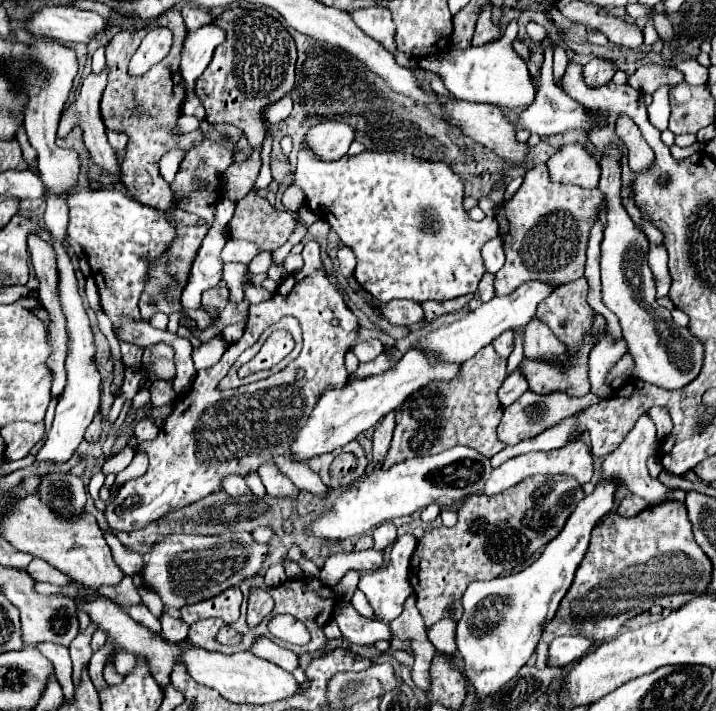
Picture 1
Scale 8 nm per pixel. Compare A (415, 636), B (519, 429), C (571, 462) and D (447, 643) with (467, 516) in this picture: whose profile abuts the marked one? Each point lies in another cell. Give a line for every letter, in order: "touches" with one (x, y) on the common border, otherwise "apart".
A: touches (419, 610)
B: apart
C: touches (536, 474)
D: touches (441, 619)

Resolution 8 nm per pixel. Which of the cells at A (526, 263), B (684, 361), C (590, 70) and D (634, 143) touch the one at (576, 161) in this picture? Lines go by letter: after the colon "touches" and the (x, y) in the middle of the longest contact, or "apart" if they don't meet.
A: touches (566, 183)
B: touches (600, 175)
C: apart
D: apart

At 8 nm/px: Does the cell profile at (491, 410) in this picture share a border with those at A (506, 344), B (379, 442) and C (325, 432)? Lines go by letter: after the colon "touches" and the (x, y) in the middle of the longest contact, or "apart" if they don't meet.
A: touches (496, 352)
B: touches (391, 438)
C: touches (427, 386)

